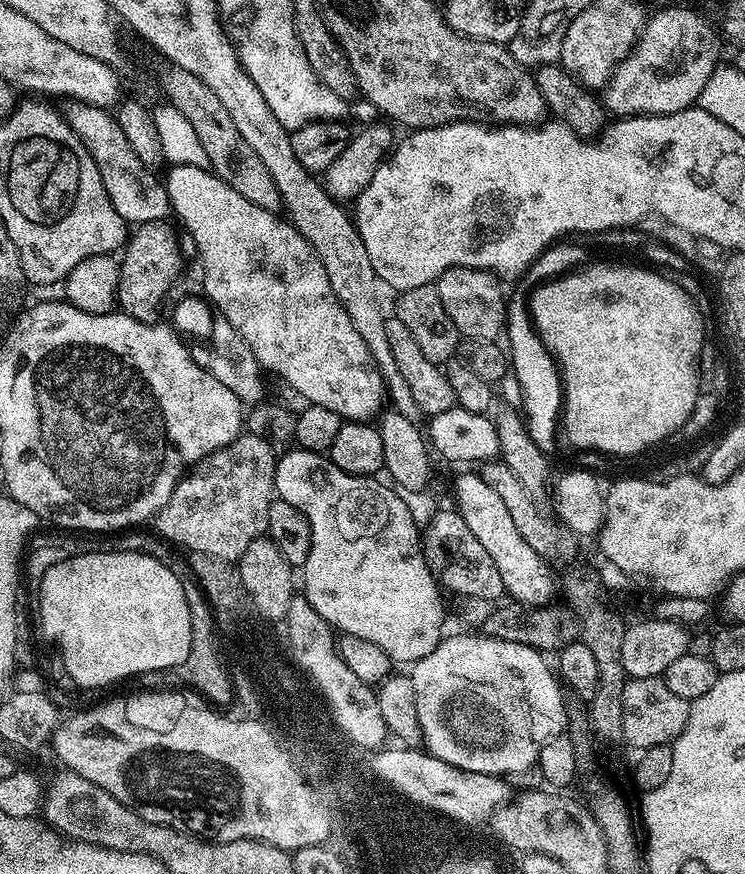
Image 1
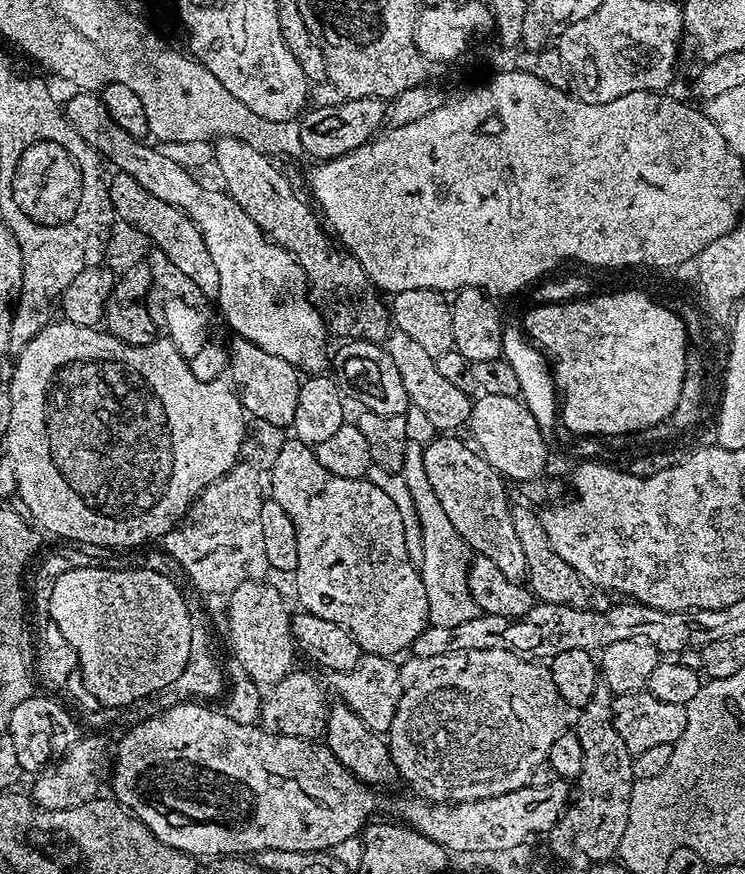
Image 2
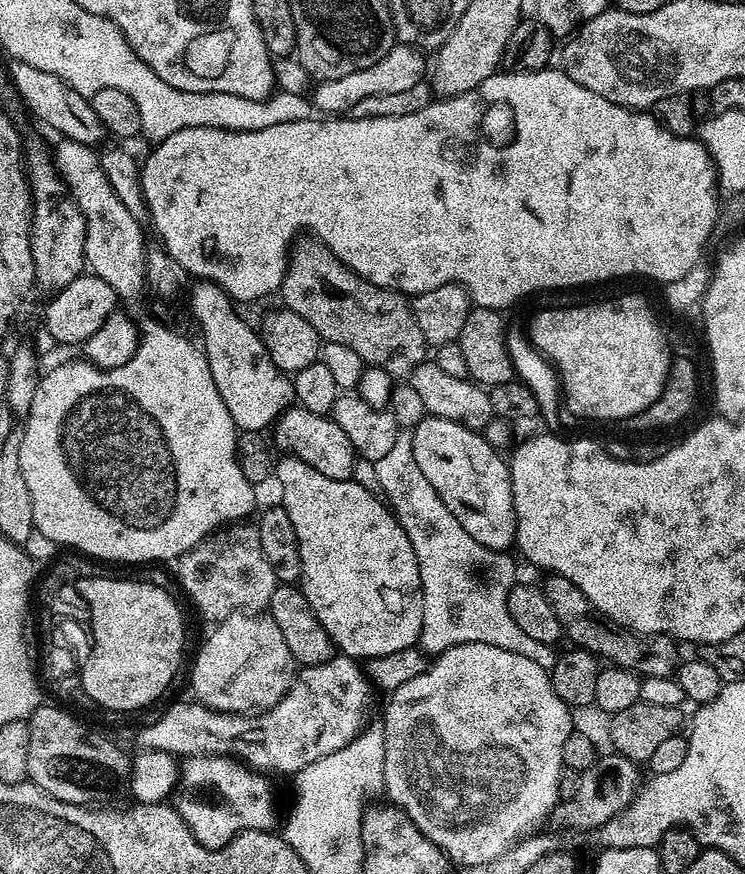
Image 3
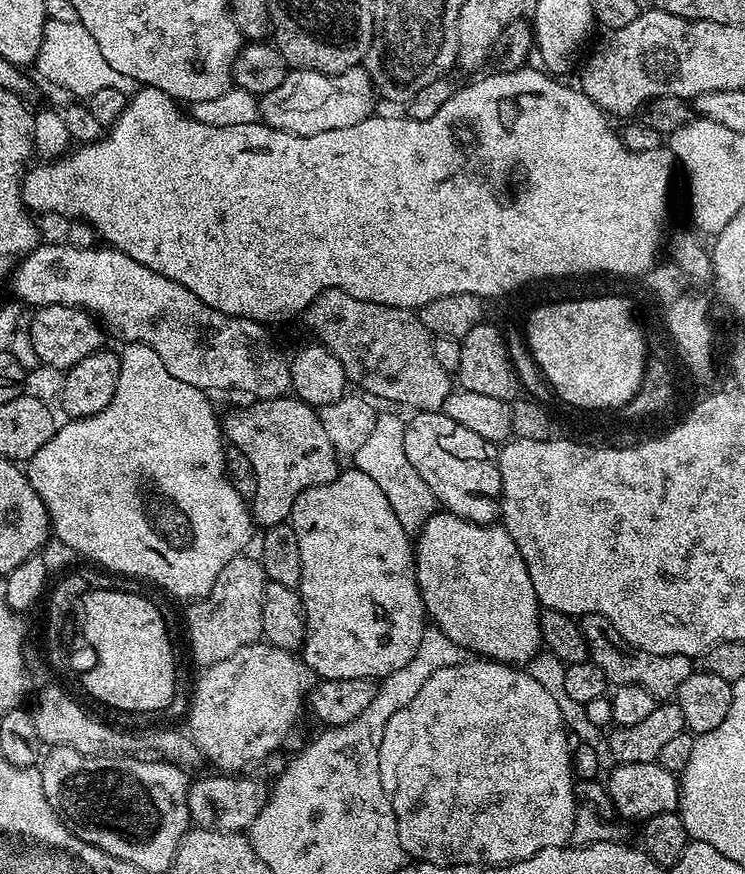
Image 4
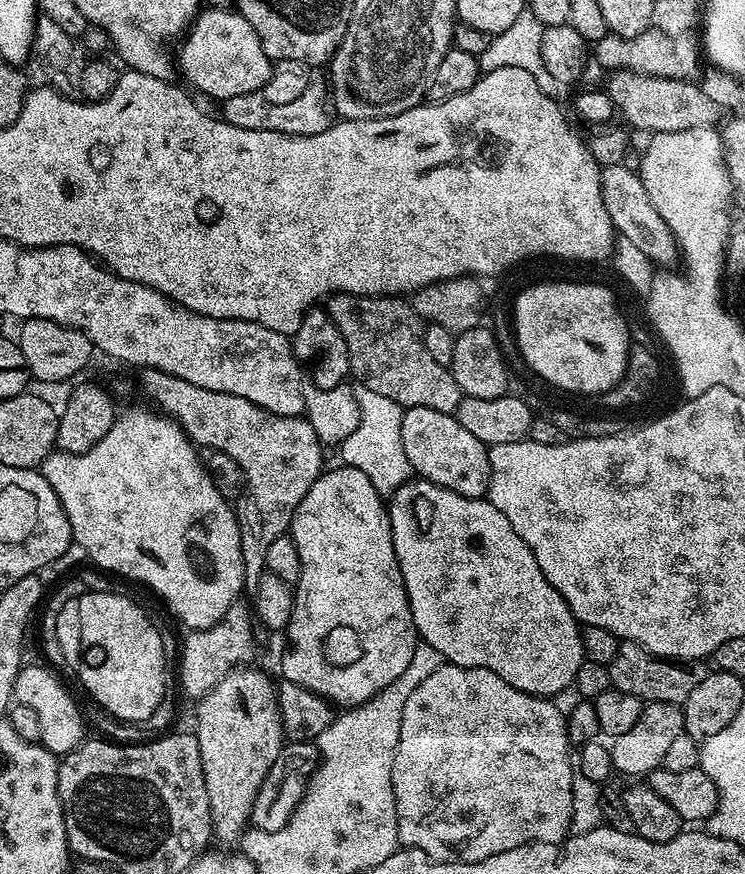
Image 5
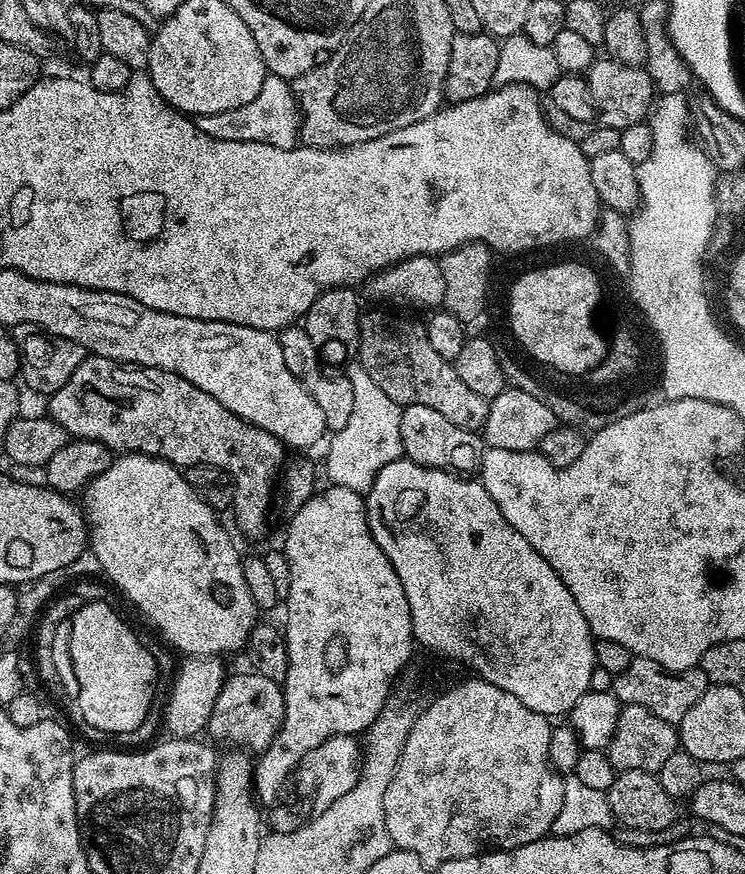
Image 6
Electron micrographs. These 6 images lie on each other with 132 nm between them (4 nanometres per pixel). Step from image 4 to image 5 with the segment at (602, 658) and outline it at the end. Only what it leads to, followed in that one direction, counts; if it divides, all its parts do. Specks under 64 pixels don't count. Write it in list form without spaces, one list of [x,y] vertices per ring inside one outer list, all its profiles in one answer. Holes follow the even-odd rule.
[[[613,643],[610,658],[606,658],[606,666],[602,671],[611,695],[618,698],[630,698],[630,702],[638,702],[644,710],[649,708],[679,709],[702,679],[697,661],[657,662],[649,656],[643,656],[638,650],[634,650],[634,646],[618,643]]]

